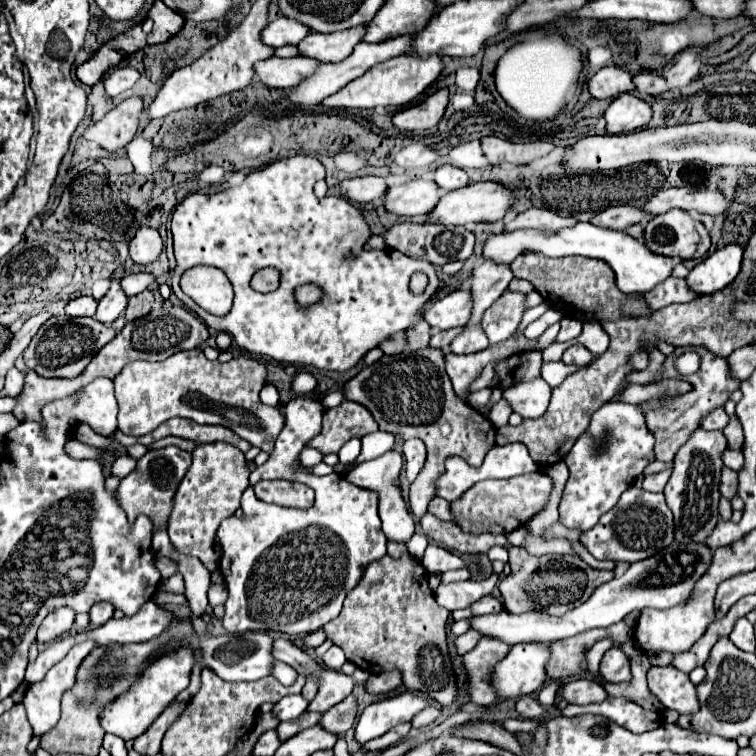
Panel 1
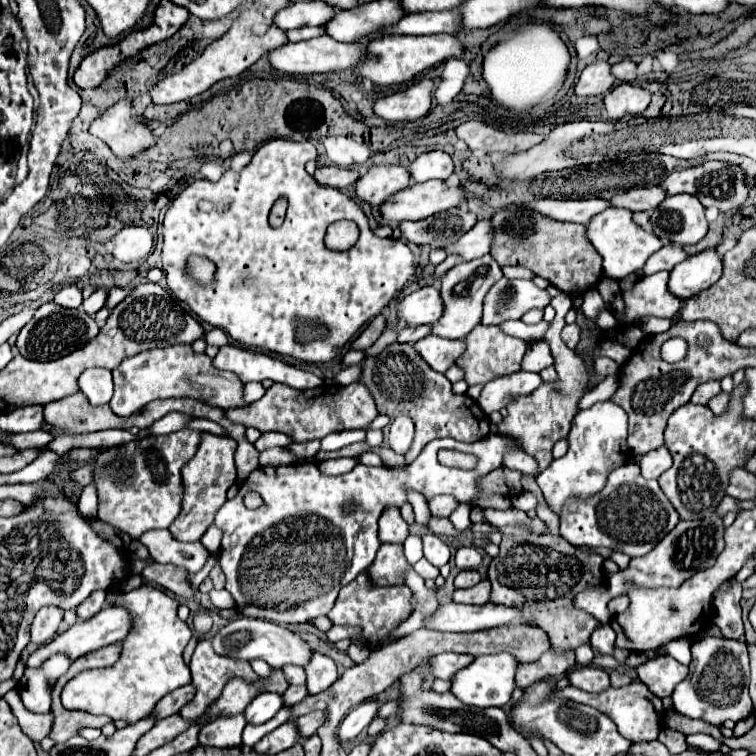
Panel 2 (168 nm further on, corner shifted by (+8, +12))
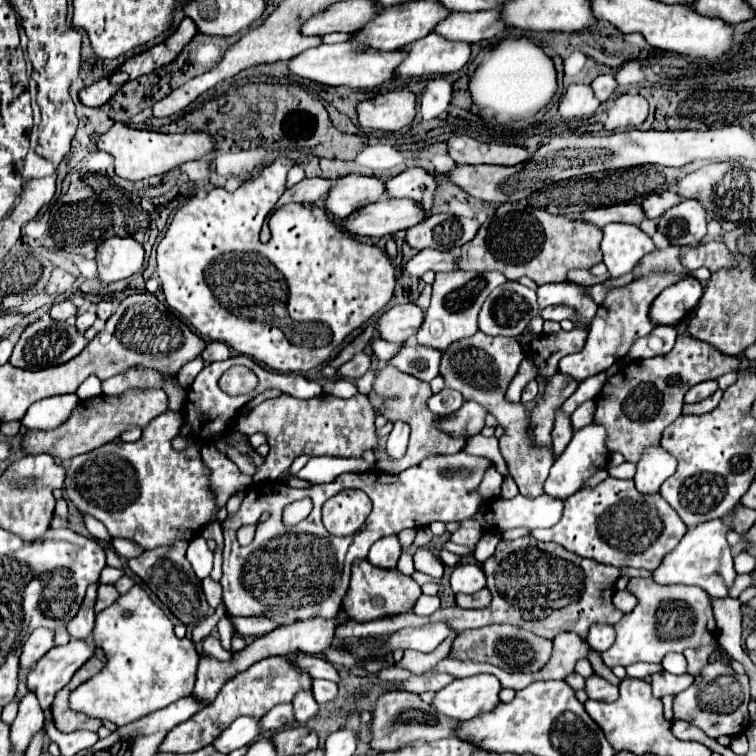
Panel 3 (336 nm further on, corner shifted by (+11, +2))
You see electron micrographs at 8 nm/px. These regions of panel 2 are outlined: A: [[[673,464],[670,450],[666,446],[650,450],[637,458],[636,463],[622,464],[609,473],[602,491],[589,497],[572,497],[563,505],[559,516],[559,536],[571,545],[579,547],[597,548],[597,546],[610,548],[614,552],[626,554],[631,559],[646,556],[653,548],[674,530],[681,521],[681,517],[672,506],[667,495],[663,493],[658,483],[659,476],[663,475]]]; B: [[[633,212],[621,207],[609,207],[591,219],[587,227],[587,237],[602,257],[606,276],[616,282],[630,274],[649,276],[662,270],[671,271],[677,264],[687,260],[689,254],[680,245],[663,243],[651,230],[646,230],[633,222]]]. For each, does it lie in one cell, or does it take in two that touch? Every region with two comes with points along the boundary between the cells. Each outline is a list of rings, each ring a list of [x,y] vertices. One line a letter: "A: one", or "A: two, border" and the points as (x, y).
A: two, border (637, 462), (639, 471), (645, 478), (657, 479)
B: two, border (664, 243), (644, 262), (639, 273)

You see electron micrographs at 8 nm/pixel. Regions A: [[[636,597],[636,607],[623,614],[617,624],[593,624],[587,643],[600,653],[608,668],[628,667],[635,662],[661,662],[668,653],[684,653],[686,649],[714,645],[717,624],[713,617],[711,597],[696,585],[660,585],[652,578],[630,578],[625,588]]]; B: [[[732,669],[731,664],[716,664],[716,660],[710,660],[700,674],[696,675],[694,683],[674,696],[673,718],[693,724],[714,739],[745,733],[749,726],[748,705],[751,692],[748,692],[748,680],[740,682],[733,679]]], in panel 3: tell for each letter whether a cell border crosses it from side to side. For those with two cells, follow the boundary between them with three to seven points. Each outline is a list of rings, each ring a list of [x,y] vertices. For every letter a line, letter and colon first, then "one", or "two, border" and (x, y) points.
A: two, border (613, 625), (614, 641), (608, 649), (600, 653)
B: one

